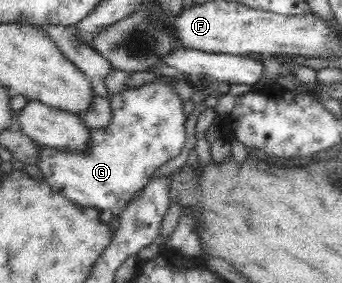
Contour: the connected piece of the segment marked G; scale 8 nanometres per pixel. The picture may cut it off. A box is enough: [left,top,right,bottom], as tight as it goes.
[36,76,189,217]

